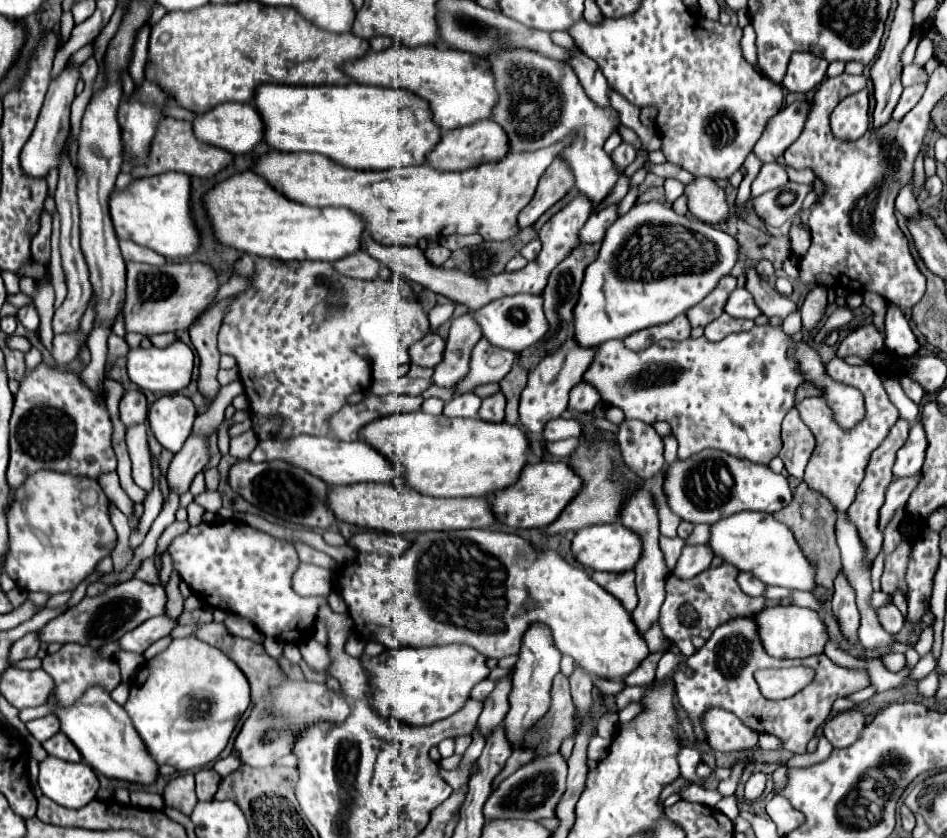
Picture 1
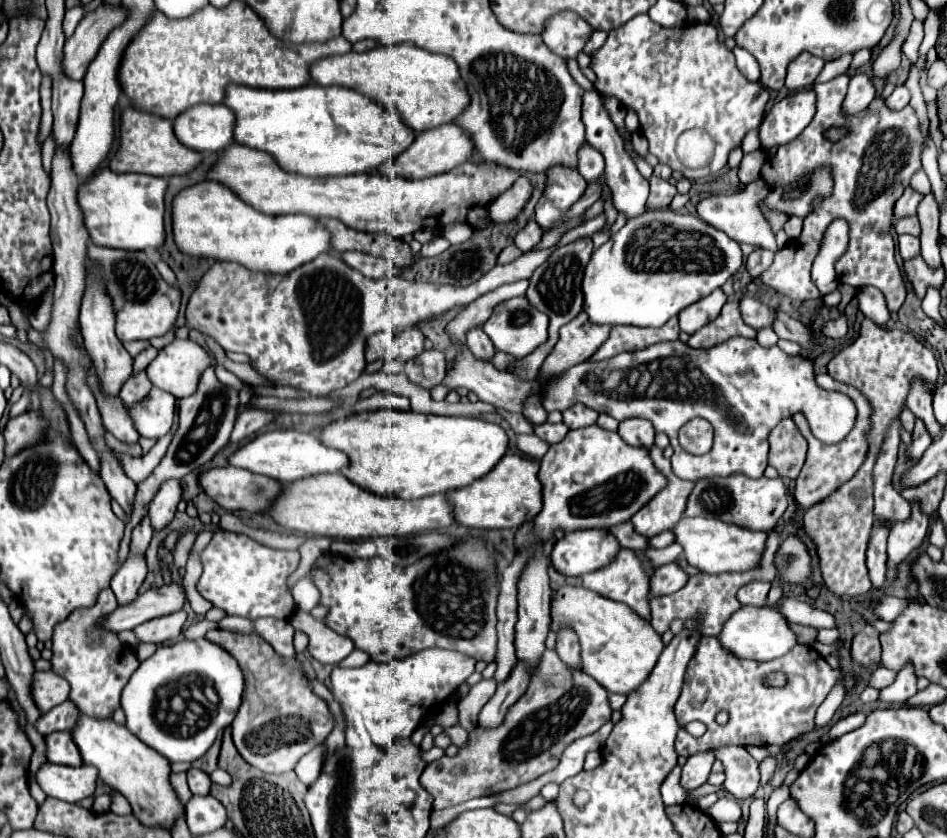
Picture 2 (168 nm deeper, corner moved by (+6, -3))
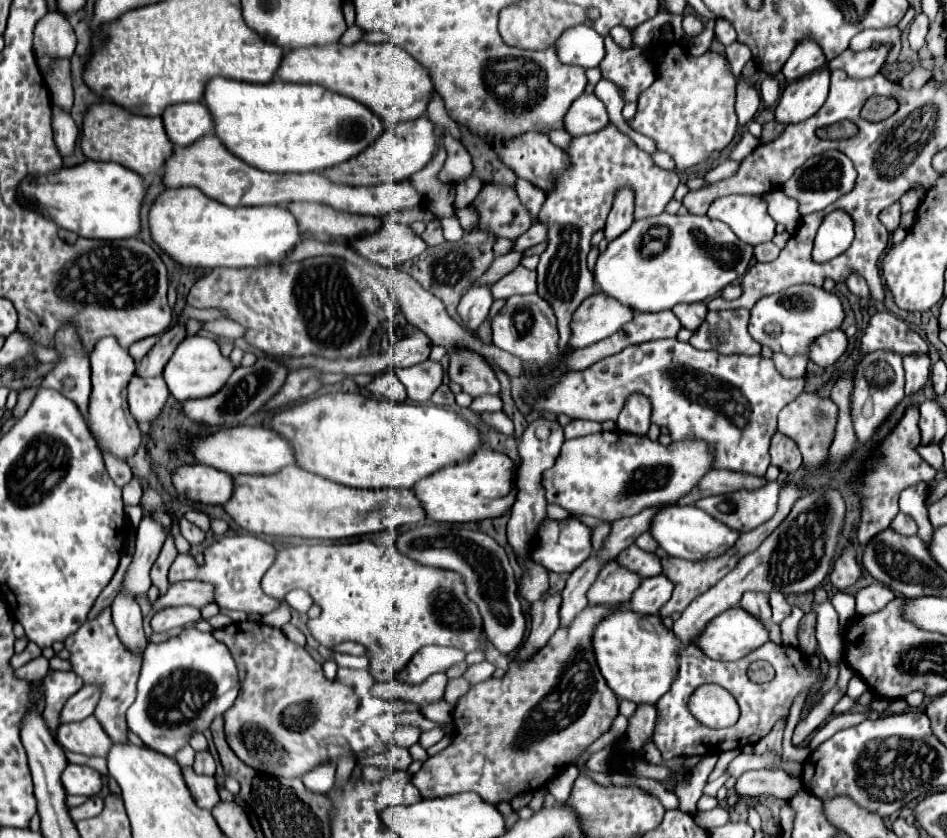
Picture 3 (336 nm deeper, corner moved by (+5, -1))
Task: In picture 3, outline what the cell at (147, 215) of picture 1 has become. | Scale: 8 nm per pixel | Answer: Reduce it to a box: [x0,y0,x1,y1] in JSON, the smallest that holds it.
[24,161,146,239]

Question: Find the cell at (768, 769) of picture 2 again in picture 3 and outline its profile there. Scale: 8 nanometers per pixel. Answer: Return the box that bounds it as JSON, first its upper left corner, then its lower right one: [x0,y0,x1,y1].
[754,725,784,755]

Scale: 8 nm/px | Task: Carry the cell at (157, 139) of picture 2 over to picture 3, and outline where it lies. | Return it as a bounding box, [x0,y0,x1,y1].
[80,101,174,175]

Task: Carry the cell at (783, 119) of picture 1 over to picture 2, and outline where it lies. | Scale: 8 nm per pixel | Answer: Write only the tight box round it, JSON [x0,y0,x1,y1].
[759,89,817,149]

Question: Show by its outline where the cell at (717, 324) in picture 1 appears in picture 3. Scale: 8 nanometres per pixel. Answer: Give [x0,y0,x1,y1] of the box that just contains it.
[690,309,760,355]

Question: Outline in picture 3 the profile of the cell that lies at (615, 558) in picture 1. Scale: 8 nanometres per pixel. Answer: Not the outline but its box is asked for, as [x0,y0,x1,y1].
[532,517,592,573]

